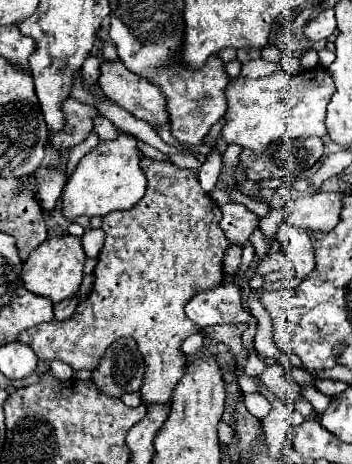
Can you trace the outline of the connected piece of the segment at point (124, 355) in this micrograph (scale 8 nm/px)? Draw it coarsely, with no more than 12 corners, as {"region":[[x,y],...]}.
{"region":[[117,339],[91,381],[109,397],[135,393],[143,357],[133,339]]}

